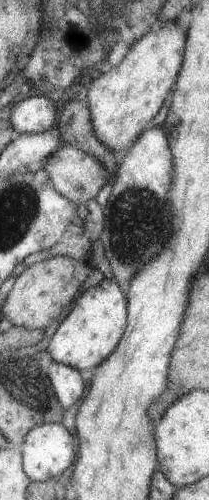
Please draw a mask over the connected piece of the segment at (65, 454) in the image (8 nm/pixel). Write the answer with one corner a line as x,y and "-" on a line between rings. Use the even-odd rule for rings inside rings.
61,422
39,424
30,429
21,452
22,468
31,482
61,476
76,455
73,437

